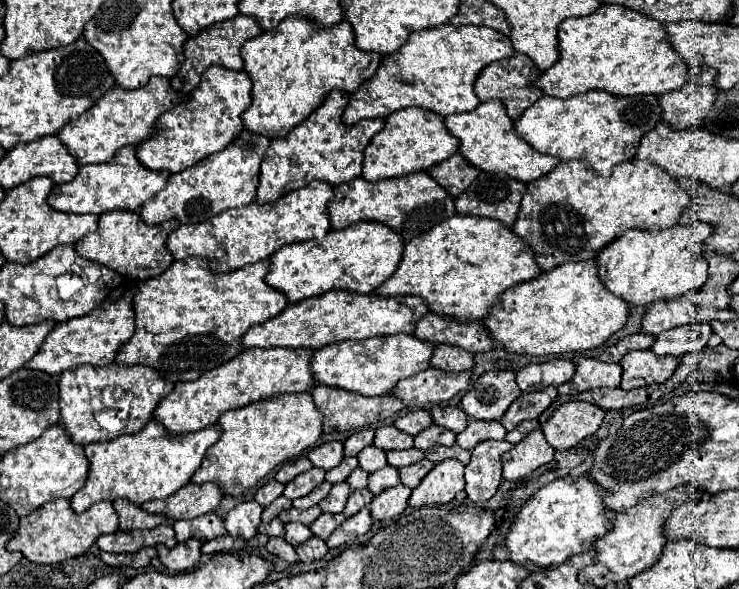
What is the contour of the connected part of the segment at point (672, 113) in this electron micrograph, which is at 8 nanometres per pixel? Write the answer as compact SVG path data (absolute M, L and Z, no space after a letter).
M707 67L693 75L679 91L661 95L659 105L663 109L663 119L673 125L671 129L683 131L691 129L707 117L715 97L715 69Z

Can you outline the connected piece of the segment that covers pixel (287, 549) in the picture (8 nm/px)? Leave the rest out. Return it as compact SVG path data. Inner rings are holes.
M271 537L269 543L267 543L267 551L269 551L271 555L277 555L277 557L289 561L289 563L295 563L295 561L297 561L295 549L293 549L283 537Z

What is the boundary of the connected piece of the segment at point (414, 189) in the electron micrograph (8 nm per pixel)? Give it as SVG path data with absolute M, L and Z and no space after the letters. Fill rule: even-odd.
M425 171L387 181L367 181L357 177L349 183L333 187L333 199L329 201L331 229L345 229L359 221L379 221L399 233L405 243L455 213L451 195L445 193L445 189L441 189Z

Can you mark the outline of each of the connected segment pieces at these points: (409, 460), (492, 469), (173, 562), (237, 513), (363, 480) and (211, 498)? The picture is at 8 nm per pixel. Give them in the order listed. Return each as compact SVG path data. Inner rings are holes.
M415 447L407 449L407 451L391 451L391 453L387 453L387 461L393 467L397 467L397 469L413 465L413 463L419 463L423 457L425 457L425 453L419 451L419 449L415 449Z
M483 441L471 451L471 463L465 467L465 493L477 501L487 501L499 489L501 477L501 455L513 445L507 441Z
M191 539L185 543L177 543L177 547L167 549L165 545L157 545L157 553L161 563L169 569L169 571L187 571L193 569L201 557L201 541L199 539Z
M255 501L239 503L237 507L233 507L225 517L225 527L229 535L245 539L245 541L255 537L257 527L261 525L261 513L263 513L263 507Z
M357 467L357 469L349 475L347 483L351 485L351 489L363 489L363 487L367 487L367 477L369 477L369 473L363 471L361 467Z
M187 483L185 487L181 487L171 497L159 499L159 501L147 501L141 505L141 509L147 513L165 515L171 521L195 519L199 515L215 511L221 497L223 495L221 495L219 487L213 483L205 483L205 485Z

